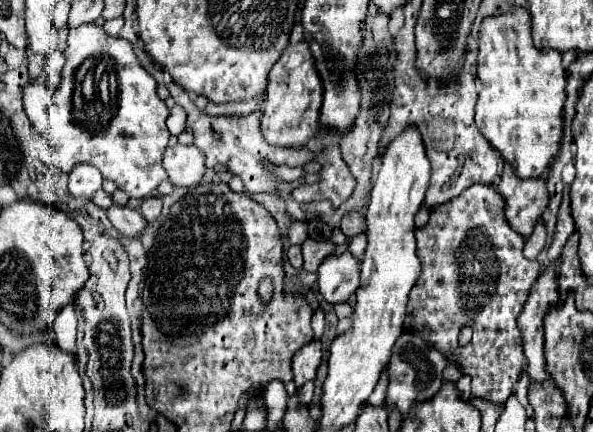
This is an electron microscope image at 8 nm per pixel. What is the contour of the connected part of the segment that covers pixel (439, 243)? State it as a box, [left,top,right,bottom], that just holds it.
[404,185,542,403]

